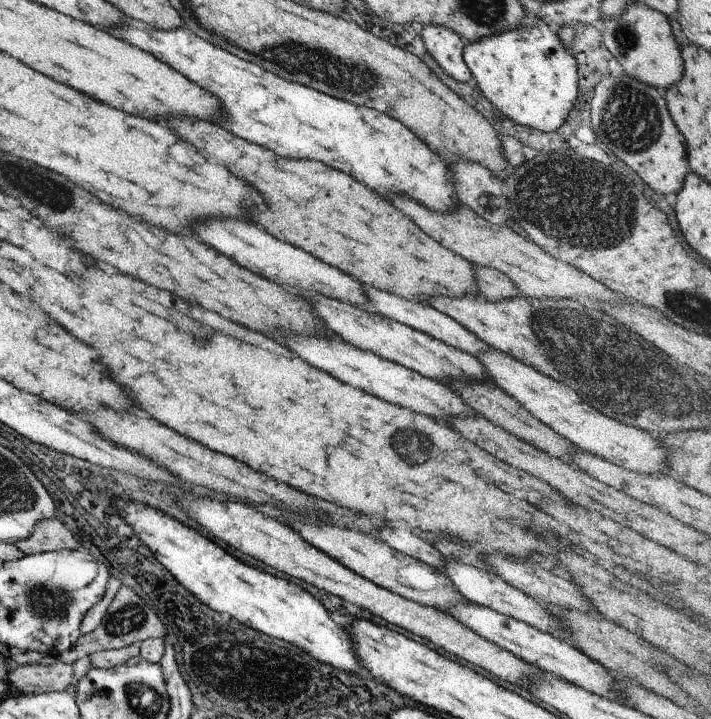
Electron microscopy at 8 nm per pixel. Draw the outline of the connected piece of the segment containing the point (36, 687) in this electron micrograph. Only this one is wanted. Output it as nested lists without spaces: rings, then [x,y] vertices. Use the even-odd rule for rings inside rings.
[[[57,661],[55,664],[13,665],[5,676],[13,693],[49,693],[62,692],[75,684],[72,666]]]

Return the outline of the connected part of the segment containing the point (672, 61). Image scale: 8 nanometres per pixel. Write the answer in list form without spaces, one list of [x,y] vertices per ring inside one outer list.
[[[628,2],[619,19],[603,20],[603,29],[599,32],[605,48],[619,62],[626,76],[660,91],[679,83],[682,78],[684,65],[680,48],[675,43],[667,18],[658,11]]]

